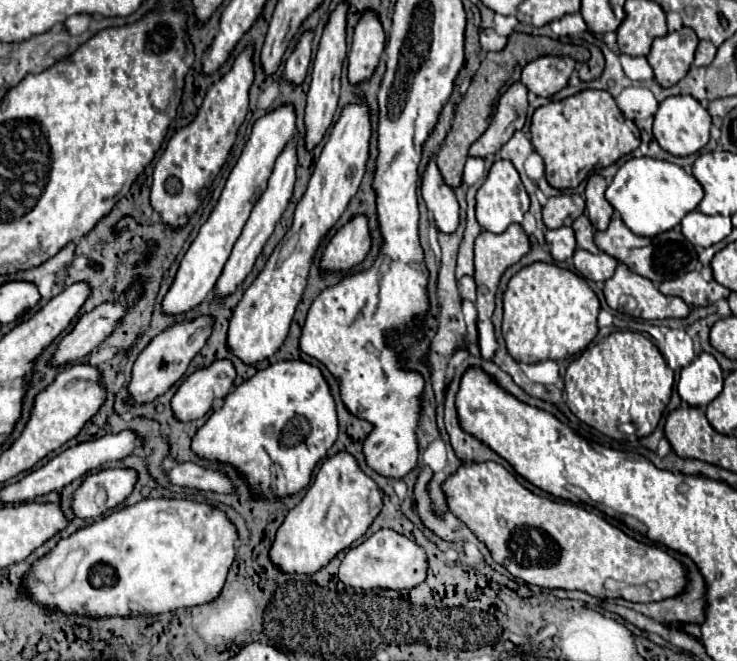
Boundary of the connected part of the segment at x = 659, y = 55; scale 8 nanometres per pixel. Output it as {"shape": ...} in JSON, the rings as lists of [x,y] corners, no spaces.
{"shape":[[[682,27],[680,31],[654,39],[648,63],[654,69],[654,77],[662,87],[678,83],[688,73],[688,67],[694,61],[696,45],[698,37],[690,27]]]}

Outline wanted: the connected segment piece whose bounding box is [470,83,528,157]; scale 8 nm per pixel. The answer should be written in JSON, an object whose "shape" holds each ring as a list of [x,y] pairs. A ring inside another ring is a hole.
{"shape":[[[514,83],[506,89],[506,93],[498,99],[496,115],[492,117],[484,135],[470,147],[472,157],[488,157],[496,155],[502,145],[518,131],[520,117],[526,119],[528,109],[528,89],[522,83]]]}

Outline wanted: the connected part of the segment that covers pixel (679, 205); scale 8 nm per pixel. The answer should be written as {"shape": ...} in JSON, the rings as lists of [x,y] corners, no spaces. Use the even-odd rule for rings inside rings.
{"shape":[[[652,157],[626,161],[606,189],[608,203],[620,213],[622,221],[630,227],[630,231],[634,235],[646,235],[646,237],[654,237],[678,227],[682,217],[694,211],[702,201],[702,197],[704,189],[694,175],[686,173],[682,167],[670,161]]]}

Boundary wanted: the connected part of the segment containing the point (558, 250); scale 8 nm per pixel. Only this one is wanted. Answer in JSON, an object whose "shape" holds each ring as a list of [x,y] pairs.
{"shape":[[[560,227],[560,229],[554,229],[554,231],[548,229],[546,231],[546,243],[550,247],[550,255],[556,261],[564,261],[576,251],[572,227]]]}

